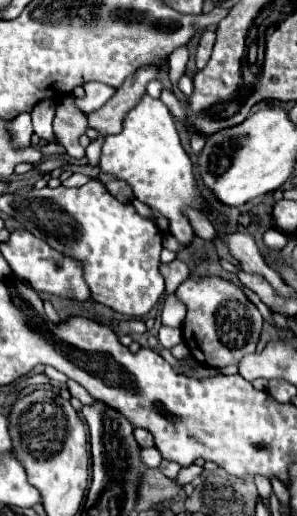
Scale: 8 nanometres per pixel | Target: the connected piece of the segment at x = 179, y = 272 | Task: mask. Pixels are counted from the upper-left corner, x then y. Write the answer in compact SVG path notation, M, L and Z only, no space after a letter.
M175 258L169 264L161 262L159 270L161 270L163 278L165 278L165 292L169 292L169 294L173 294L177 290L177 286L189 276L189 266L181 258Z

